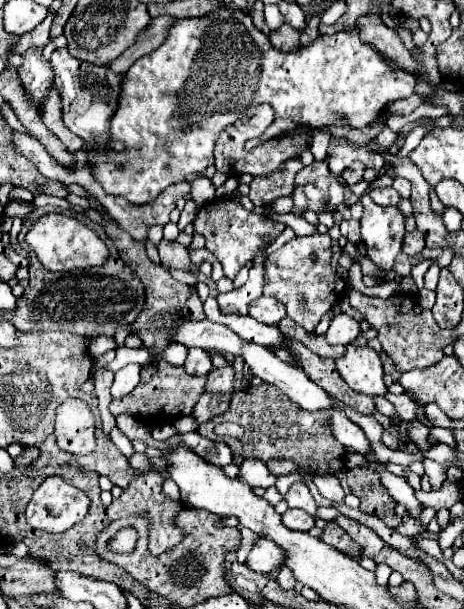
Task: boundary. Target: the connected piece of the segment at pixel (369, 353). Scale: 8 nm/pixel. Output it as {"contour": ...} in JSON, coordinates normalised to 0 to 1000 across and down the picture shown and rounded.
{"contour":[[[746,568],[746,578],[737,588],[724,591],[724,604],[741,627],[789,650],[828,650],[832,631],[828,631],[828,608],[823,594],[810,575],[797,568],[767,571],[767,568]]]}

